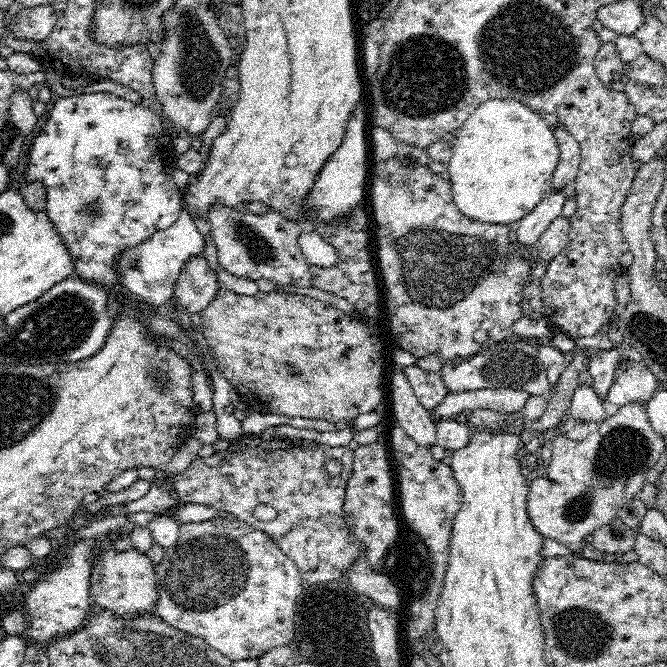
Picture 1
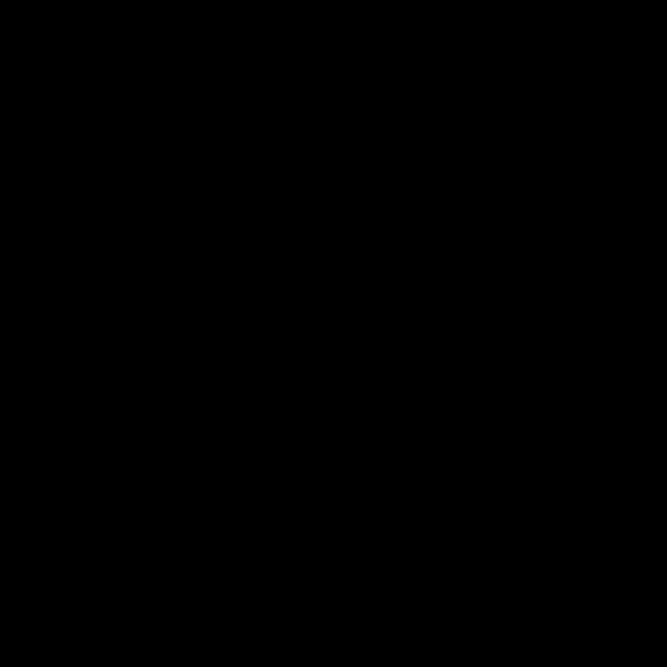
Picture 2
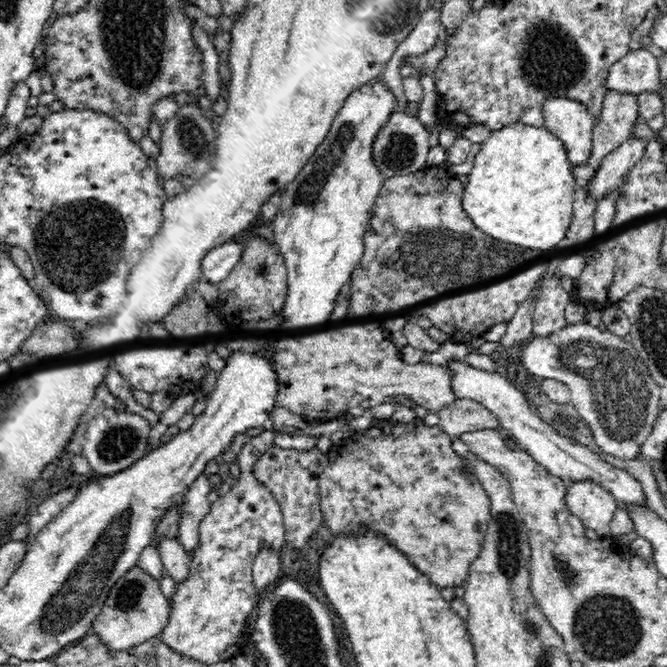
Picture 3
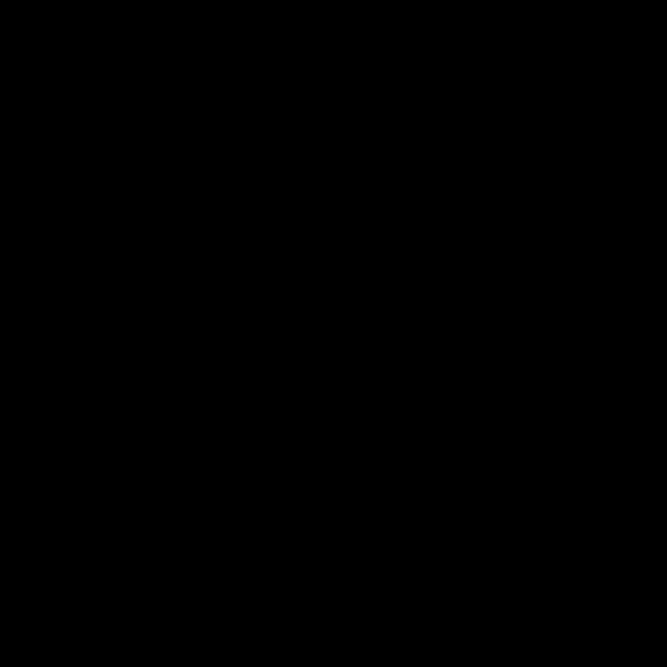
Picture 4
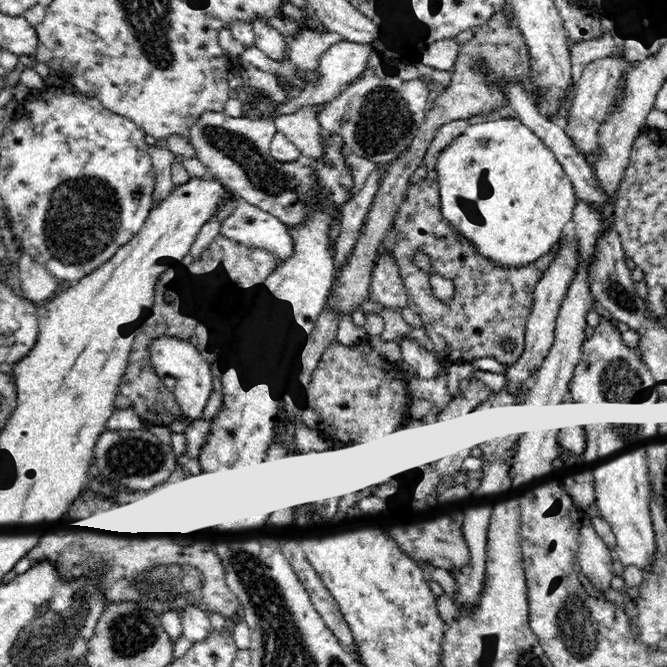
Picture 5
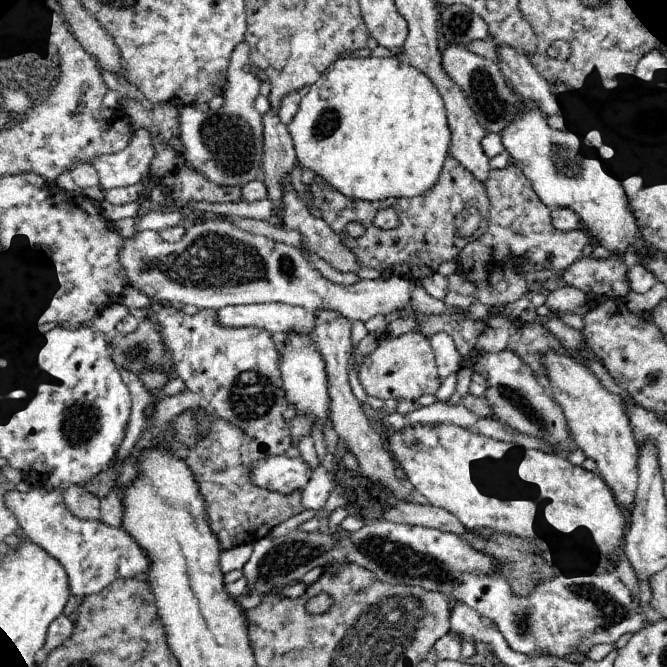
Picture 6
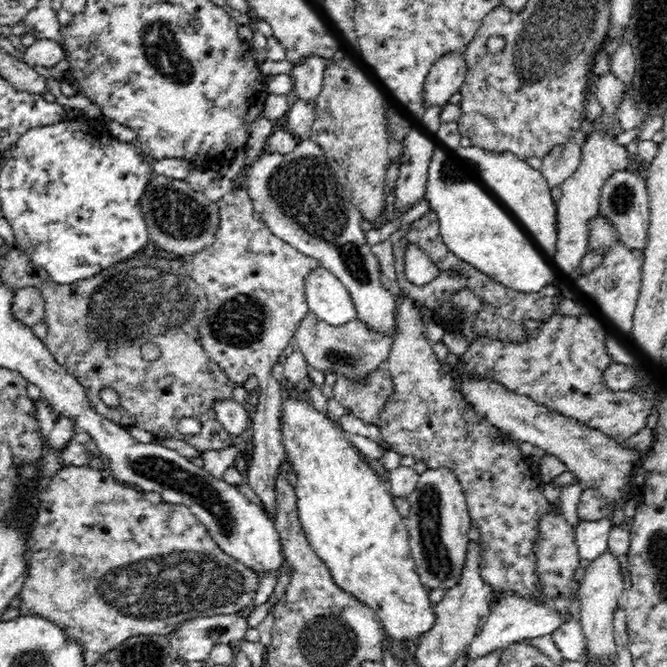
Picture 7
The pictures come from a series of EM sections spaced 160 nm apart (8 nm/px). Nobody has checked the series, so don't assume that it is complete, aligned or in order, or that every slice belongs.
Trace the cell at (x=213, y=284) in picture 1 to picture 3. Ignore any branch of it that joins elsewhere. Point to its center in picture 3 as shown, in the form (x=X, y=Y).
(x=189, y=323)

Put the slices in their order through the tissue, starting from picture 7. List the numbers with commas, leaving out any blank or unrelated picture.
7, 6, 5, 3, 1

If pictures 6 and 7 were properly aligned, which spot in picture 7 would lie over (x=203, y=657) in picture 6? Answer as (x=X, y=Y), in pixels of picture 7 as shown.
(x=23, y=485)

